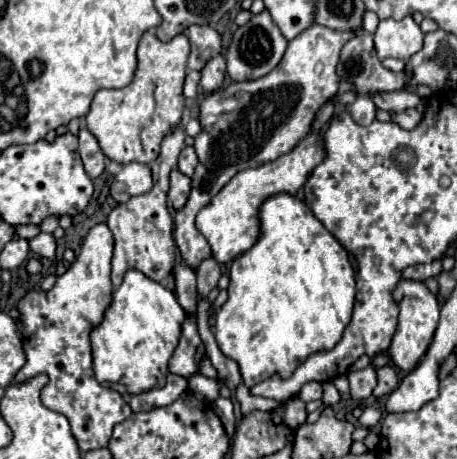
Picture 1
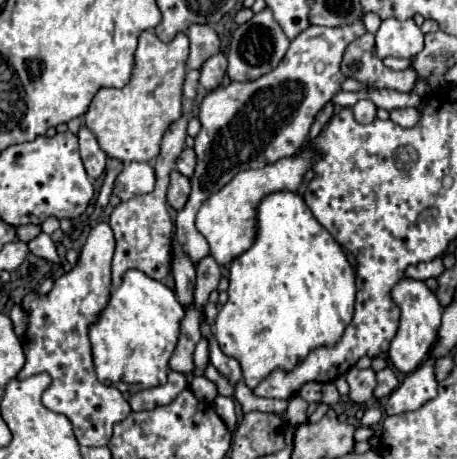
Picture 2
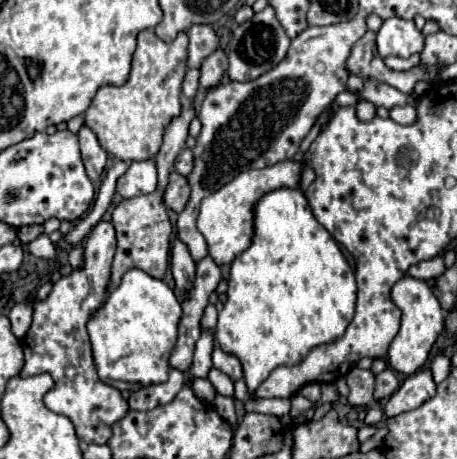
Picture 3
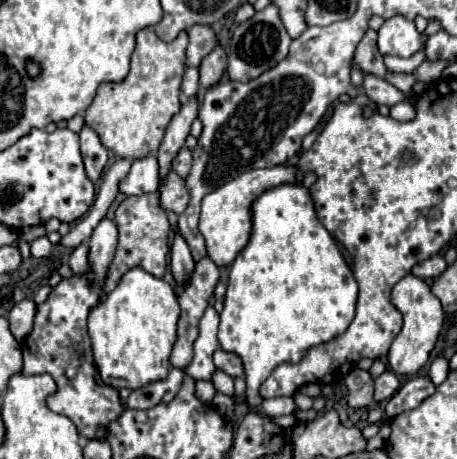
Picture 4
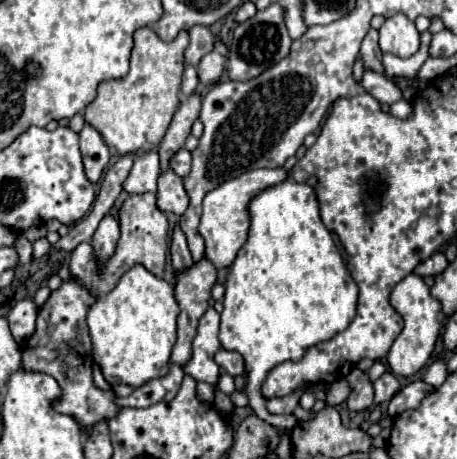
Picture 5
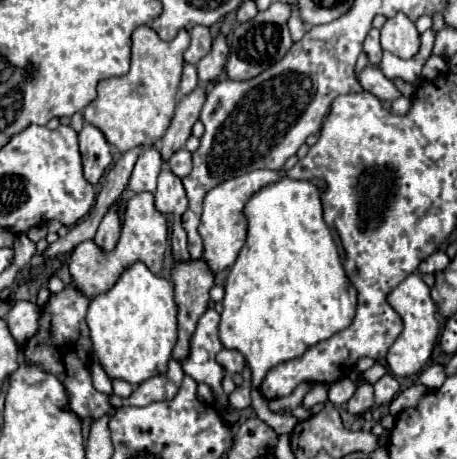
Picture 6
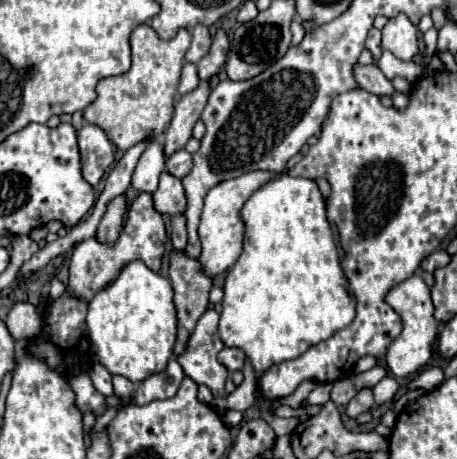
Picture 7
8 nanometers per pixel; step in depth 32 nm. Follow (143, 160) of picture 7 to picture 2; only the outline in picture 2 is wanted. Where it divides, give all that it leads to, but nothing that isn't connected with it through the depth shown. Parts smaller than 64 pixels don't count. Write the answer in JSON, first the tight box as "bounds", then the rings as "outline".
{"bounds":[114,162,156,200],"outline":[[[130,162],[116,178],[114,194],[120,196],[122,200],[130,200],[138,194],[152,192],[154,184],[156,184],[156,172],[150,162]]]}

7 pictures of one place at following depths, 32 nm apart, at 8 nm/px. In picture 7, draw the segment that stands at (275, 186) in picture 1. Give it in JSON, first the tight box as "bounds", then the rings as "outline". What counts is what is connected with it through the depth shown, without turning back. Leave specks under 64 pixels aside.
{"bounds":[198,172,272,276],"outline":[[[248,172],[242,174],[238,178],[232,180],[224,180],[220,184],[216,184],[204,198],[204,210],[200,216],[200,226],[198,226],[198,236],[202,242],[202,252],[198,256],[198,262],[202,264],[202,272],[206,276],[218,276],[222,272],[226,272],[240,256],[242,252],[242,240],[244,240],[244,224],[238,216],[240,208],[244,206],[244,202],[252,196],[254,190],[258,190],[262,184],[266,184],[268,180],[272,180],[272,172]]]}

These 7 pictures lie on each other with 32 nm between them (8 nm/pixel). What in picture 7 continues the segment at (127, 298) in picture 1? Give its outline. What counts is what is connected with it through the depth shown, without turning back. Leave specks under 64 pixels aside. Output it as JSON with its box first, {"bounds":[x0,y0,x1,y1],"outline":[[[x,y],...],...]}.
{"bounds":[88,262,177,382],"outline":[[[144,262],[126,264],[118,278],[102,288],[88,302],[89,355],[93,362],[104,364],[110,374],[122,374],[132,382],[142,382],[166,368],[173,356],[177,336],[172,282],[152,272]]]}

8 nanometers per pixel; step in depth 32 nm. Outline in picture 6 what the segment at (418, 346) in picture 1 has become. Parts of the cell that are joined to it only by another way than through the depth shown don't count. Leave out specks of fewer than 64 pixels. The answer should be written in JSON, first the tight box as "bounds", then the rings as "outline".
{"bounds":[386,274,440,376],"outline":[[[412,274],[388,294],[388,304],[402,316],[402,322],[404,322],[402,334],[396,338],[396,342],[388,350],[388,356],[386,356],[388,368],[394,376],[418,374],[430,360],[438,330],[440,330],[440,322],[436,318],[436,304],[430,298],[430,288],[424,284],[424,280],[418,274]]]}

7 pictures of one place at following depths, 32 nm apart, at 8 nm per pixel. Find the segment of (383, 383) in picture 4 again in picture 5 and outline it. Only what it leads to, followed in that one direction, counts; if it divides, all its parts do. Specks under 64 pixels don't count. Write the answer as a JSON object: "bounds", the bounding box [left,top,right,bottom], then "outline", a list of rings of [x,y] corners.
{"bounds":[374,372,400,404],"outline":[[[386,372],[384,376],[380,376],[380,378],[374,382],[374,392],[376,392],[374,402],[376,402],[376,404],[388,402],[388,400],[392,400],[392,396],[394,396],[398,390],[400,390],[398,380],[394,378],[394,374]]]}

